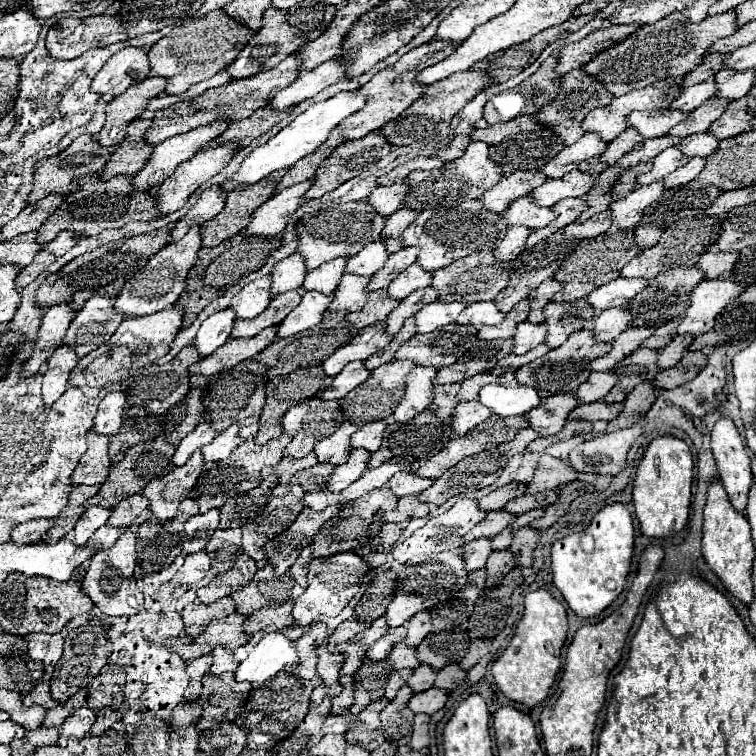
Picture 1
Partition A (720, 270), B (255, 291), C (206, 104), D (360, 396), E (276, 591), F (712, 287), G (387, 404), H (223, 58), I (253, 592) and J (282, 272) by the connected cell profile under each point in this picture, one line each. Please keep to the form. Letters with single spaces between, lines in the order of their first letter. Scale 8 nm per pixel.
A
B
C
D G
E I
F
H
J

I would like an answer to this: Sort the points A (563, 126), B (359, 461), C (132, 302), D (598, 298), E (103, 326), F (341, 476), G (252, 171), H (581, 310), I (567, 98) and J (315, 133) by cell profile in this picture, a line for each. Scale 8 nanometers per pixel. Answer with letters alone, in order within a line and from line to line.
A I
B F
C
D
E
G J
H

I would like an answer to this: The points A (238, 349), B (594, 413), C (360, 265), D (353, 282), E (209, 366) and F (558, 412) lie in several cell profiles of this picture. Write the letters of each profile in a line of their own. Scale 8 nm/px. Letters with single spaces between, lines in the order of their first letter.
A E
B
C
D
F

